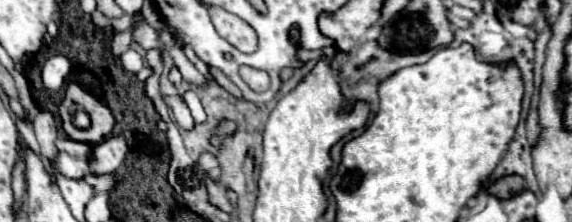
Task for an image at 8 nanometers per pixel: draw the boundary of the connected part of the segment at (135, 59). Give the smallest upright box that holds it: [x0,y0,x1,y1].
[121,49,143,73]

